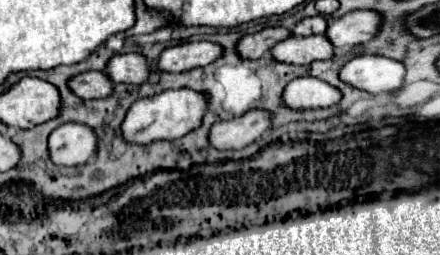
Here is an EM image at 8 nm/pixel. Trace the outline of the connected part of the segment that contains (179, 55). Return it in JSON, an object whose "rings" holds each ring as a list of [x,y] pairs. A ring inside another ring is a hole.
{"rings":[[[188,41],[174,47],[166,47],[156,59],[156,69],[168,71],[168,73],[182,73],[182,71],[210,65],[214,59],[220,57],[220,53],[222,49],[216,43]]]}

